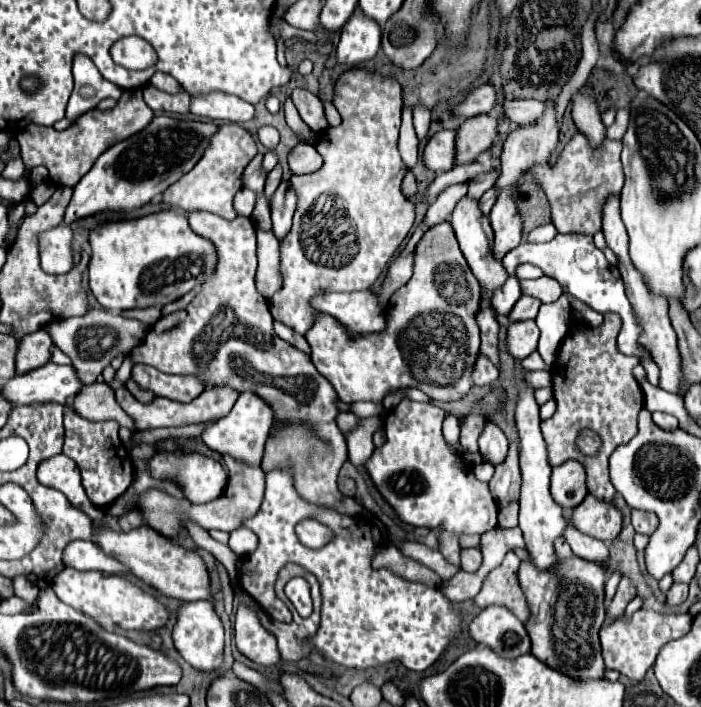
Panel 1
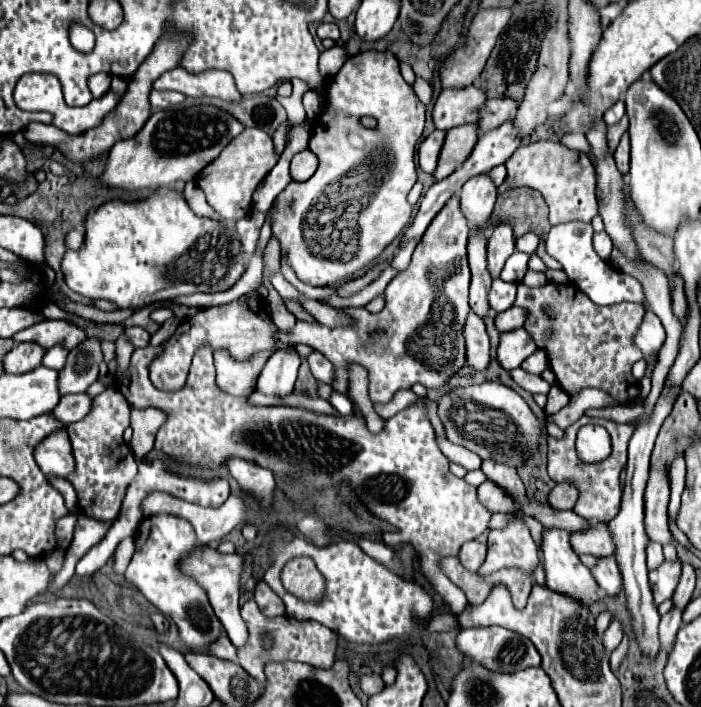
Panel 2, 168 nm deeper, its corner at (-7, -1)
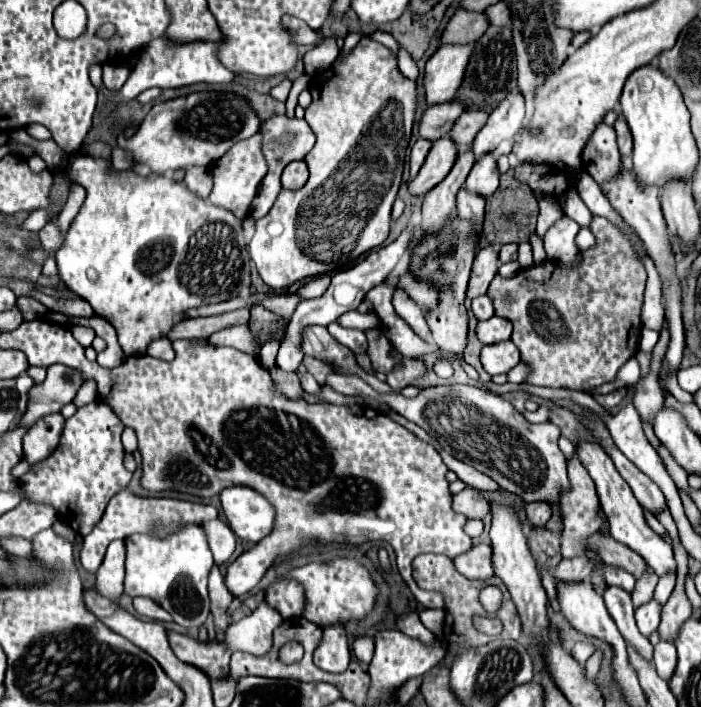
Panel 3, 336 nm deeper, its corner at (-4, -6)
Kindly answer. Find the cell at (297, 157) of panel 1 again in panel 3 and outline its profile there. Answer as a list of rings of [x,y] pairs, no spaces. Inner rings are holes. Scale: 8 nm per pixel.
[[[290,162],[282,172],[282,188],[286,190],[300,190],[308,180],[308,166],[306,162]]]

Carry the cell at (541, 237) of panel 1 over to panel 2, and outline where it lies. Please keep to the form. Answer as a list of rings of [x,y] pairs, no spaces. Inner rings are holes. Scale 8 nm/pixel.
[[[527,233],[527,235],[519,237],[515,245],[517,245],[517,249],[519,249],[519,251],[535,253],[535,251],[537,251],[537,247],[539,247],[539,241],[541,241],[541,235],[537,235],[537,233]]]

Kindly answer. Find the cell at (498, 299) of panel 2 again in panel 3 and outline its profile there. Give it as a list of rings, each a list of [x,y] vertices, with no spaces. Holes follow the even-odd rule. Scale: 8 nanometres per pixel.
[[[484,294],[484,296],[474,298],[470,308],[472,308],[472,312],[474,312],[474,316],[476,316],[478,320],[488,320],[488,318],[492,318],[492,316],[494,316],[492,302],[490,302],[490,298],[488,298],[486,294]]]

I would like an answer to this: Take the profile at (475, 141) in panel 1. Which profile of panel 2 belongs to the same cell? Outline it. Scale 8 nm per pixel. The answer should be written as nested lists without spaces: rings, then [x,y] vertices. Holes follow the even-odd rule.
[[[475,123],[453,127],[447,131],[445,145],[439,155],[439,165],[435,169],[435,179],[440,181],[449,177],[465,159],[471,155],[475,143],[479,139],[479,129]]]

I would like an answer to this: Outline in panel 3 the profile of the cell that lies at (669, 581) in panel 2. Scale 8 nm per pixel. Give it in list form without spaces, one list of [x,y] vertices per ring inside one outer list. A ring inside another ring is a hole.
[[[650,600],[648,604],[644,604],[644,606],[640,606],[640,608],[636,610],[638,630],[640,630],[646,638],[650,638],[650,634],[658,630],[660,610],[662,610],[662,606],[660,606],[656,600]]]

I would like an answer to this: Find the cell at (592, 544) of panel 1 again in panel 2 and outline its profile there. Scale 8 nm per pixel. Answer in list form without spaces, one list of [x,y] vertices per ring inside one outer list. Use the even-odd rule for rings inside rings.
[[[607,557],[607,559],[597,559],[595,567],[591,569],[597,585],[611,597],[615,597],[621,591],[621,573],[617,567],[615,557]]]

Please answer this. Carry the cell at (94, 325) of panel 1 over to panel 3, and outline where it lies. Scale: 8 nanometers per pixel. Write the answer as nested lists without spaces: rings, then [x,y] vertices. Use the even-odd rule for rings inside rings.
[[[57,363],[48,367],[48,382],[50,384],[34,384],[34,388],[30,388],[30,404],[18,428],[30,426],[38,418],[60,412],[62,406],[70,404],[82,386],[82,374]]]

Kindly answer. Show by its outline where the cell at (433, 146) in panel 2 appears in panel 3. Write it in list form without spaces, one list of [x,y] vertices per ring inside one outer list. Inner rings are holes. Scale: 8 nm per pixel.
[[[422,138],[412,146],[412,150],[410,150],[410,176],[412,178],[418,174],[420,166],[424,164],[424,160],[426,160],[426,156],[430,152],[430,146],[432,146],[432,142],[422,140]]]

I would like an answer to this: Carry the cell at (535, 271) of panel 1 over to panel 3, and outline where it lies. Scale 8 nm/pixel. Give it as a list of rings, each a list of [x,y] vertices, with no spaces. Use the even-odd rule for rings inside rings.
[[[520,242],[518,244],[518,262],[520,262],[522,268],[528,268],[528,266],[534,264],[534,260],[532,260],[532,248],[530,248],[528,242]]]

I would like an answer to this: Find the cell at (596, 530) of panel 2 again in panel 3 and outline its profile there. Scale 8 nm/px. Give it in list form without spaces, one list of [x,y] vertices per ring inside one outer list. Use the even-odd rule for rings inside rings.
[[[578,556],[572,560],[562,560],[554,572],[556,580],[570,580],[570,582],[578,582],[578,580],[590,580],[592,574],[592,562],[586,560],[586,556]]]

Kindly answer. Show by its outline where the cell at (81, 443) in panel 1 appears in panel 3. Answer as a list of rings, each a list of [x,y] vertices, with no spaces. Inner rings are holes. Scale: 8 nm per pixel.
[[[90,402],[78,408],[64,424],[58,448],[46,460],[34,464],[30,472],[20,476],[18,482],[26,492],[26,498],[36,504],[50,504],[56,510],[58,520],[68,524],[80,536],[90,534],[102,518],[110,498],[124,490],[132,478],[132,472],[122,464],[122,430],[124,424],[110,406]]]

